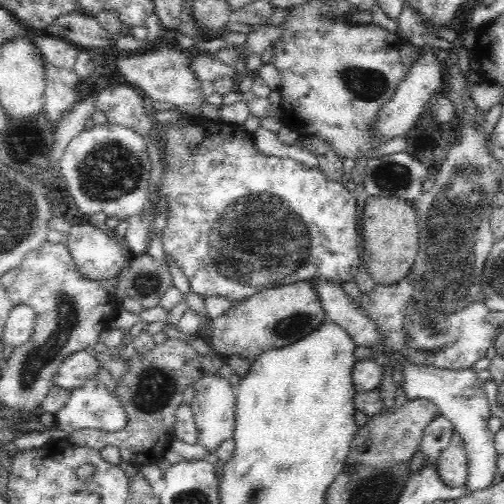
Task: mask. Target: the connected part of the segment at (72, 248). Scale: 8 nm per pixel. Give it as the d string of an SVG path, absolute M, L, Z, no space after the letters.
M92 222L72 224L71 230L63 238L78 272L88 280L106 280L118 277L128 266L128 255L112 237L111 231L103 225Z

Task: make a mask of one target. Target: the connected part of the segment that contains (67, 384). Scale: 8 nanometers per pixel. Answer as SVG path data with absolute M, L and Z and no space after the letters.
M76 351L68 355L55 374L55 386L68 390L78 388L84 382L96 377L100 363L87 351Z

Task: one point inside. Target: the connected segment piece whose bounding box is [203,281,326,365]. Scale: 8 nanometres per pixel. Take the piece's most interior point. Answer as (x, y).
(273, 318)

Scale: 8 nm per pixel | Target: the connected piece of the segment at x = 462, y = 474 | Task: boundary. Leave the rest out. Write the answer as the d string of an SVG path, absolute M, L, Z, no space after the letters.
M458 432L452 434L448 448L436 460L436 471L446 486L458 489L466 484L468 478L468 457L464 443Z

